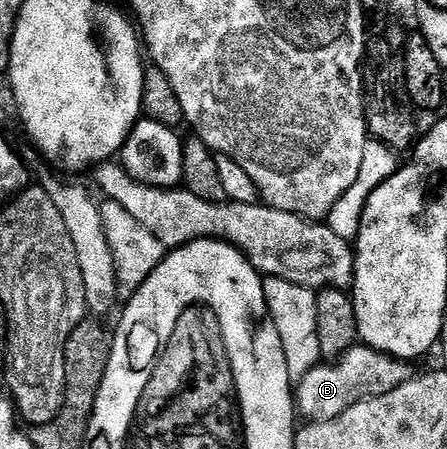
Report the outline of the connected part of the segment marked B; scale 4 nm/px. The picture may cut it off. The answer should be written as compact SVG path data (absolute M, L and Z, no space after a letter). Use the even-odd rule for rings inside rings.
M356 344L342 353L341 358L329 364L317 364L301 378L296 386L296 410L306 417L307 423L336 420L340 412L348 412L352 404L360 404L369 398L384 396L412 377L409 361L394 358L384 352L376 352L371 346Z

